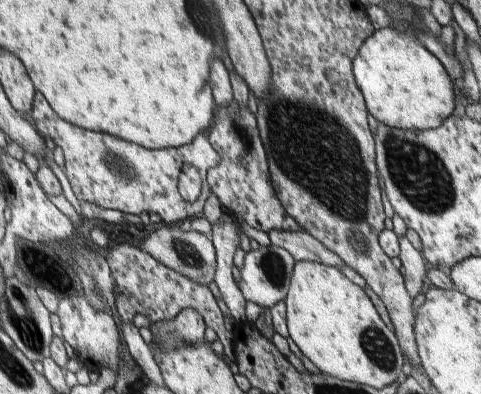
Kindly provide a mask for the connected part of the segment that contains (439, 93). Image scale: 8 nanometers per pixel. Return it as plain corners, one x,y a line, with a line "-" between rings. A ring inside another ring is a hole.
392,27
376,30
365,41
353,61
353,74
370,115
374,116
376,123
392,129
436,129
454,110
456,92
452,94
449,74
444,66
412,36
398,33

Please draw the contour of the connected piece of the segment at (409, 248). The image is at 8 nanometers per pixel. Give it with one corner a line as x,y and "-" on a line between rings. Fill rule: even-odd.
405,236
399,237
399,257
406,276
410,296
421,297
421,287
426,282
426,262
423,254
418,251

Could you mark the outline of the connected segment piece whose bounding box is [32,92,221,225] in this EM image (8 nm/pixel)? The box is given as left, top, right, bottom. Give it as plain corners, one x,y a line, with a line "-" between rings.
37,93
33,116
35,128
44,138
51,138
64,151
64,172
78,201
95,204
102,209
118,210
125,214
158,214
164,224
174,225
178,220
194,218
202,213
211,189
202,188
200,197
194,202
184,200
179,192
179,177
184,164
194,166
203,182
212,166
221,162
209,139
201,133
191,144
166,149
146,149
109,133
84,129
62,118
54,112
46,98

